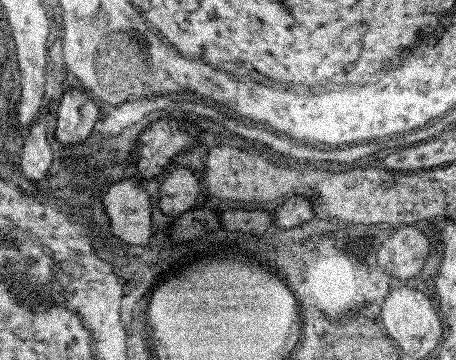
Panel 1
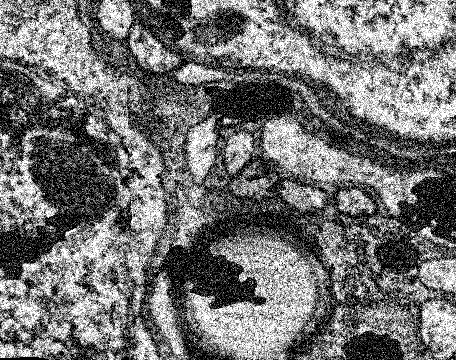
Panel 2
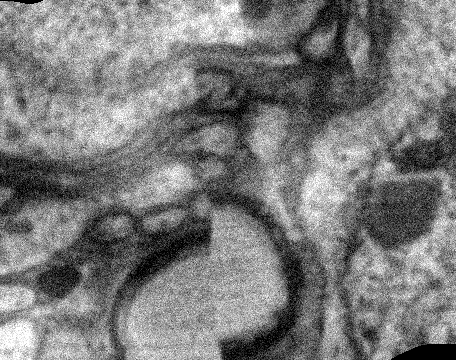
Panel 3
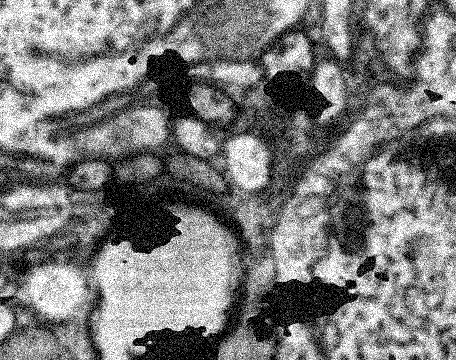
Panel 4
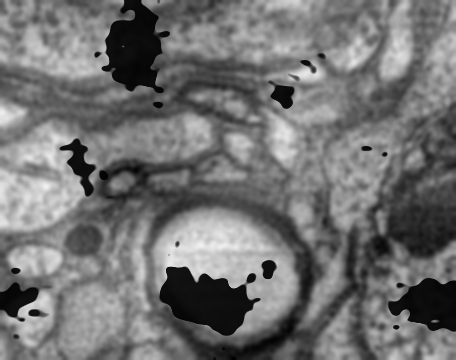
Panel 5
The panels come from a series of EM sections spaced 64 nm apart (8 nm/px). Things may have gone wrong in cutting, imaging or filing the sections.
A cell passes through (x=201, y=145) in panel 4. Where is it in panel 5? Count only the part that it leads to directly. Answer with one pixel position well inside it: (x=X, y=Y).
(x=242, y=147)

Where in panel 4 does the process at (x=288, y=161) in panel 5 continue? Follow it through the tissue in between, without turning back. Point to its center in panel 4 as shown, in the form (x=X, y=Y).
(x=249, y=163)

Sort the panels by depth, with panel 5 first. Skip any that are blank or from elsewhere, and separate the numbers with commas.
5, 2, 3, 1, 4

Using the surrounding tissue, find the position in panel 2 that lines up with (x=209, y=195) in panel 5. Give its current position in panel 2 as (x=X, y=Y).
(x=269, y=211)

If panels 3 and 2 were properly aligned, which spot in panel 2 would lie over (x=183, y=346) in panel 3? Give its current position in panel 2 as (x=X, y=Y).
(x=258, y=318)

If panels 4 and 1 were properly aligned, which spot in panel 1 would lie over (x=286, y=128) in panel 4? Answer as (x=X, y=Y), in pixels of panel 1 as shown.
(x=75, y=187)

